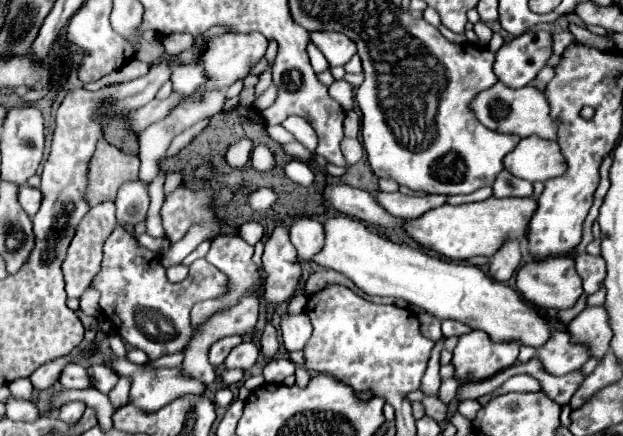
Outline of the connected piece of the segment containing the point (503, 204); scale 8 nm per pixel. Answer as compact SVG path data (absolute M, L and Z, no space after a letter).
M486 198L482 202L440 206L426 212L420 220L406 220L406 234L426 248L436 250L446 258L466 260L470 256L492 256L506 240L528 236L528 224L536 212L534 198Z

